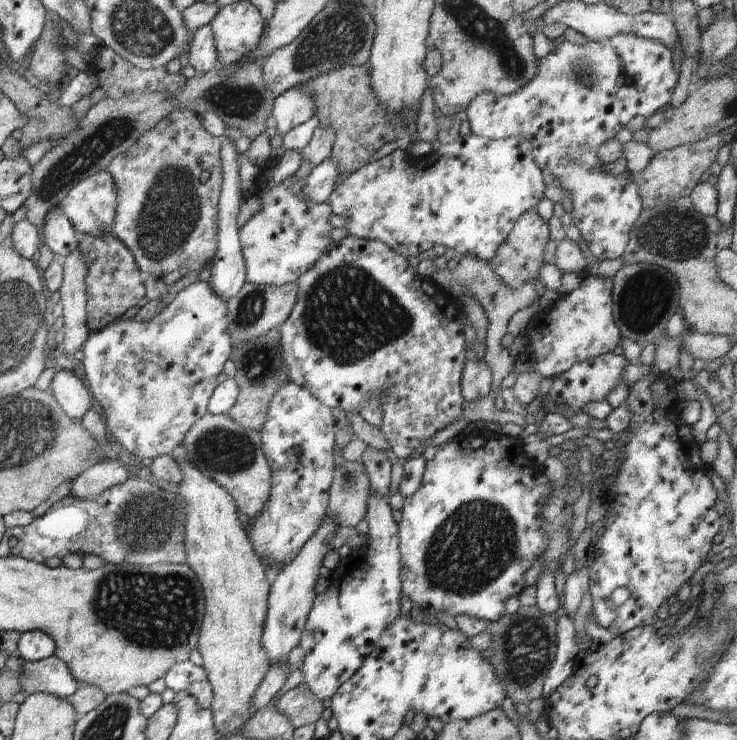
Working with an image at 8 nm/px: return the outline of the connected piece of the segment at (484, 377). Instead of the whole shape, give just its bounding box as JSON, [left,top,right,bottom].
[461,360,492,402]

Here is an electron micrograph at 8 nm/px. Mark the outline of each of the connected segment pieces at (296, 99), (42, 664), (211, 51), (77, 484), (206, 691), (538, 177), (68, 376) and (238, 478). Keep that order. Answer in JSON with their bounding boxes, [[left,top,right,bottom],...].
[[271,86,314,135],[20,655,80,700],[189,24,218,74],[69,459,133,500],[163,660,213,709],[326,133,547,262],[49,370,95,422],[173,413,272,519]]

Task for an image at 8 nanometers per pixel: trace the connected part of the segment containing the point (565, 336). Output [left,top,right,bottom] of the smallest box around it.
[519,271,622,378]

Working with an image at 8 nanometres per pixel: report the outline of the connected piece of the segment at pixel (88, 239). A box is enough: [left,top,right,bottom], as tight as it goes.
[74,230,146,332]

